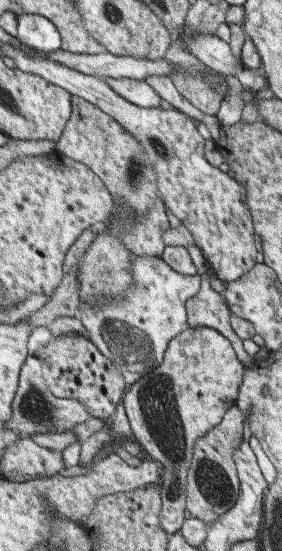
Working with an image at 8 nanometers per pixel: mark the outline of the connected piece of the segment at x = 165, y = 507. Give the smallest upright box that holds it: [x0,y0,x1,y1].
[122,327,245,535]

